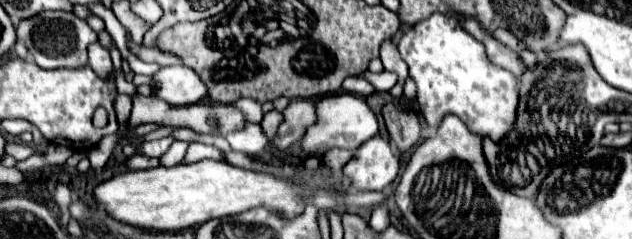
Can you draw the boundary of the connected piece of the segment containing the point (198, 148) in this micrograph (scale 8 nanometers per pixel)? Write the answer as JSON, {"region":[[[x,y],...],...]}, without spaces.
{"region":[[[192,143],[188,147],[188,153],[184,155],[182,163],[186,161],[200,161],[200,159],[216,159],[216,161],[224,161],[224,151],[220,151],[218,147],[212,147],[212,145],[204,145],[204,143]]]}

